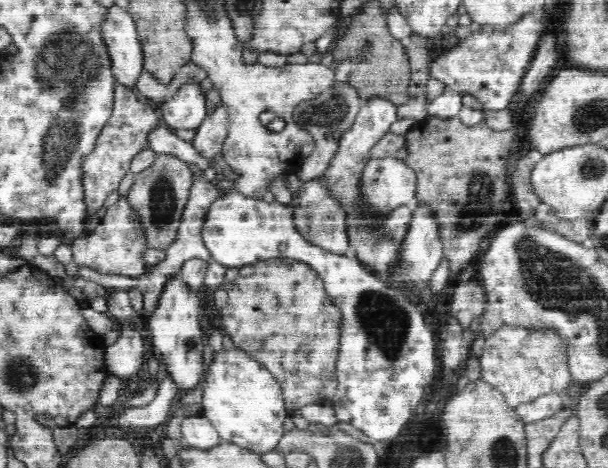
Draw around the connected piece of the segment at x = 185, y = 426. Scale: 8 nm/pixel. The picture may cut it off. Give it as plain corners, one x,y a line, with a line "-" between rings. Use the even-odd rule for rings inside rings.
197,414
182,422
183,443
187,448
209,449
218,446
222,440
214,426
202,416

